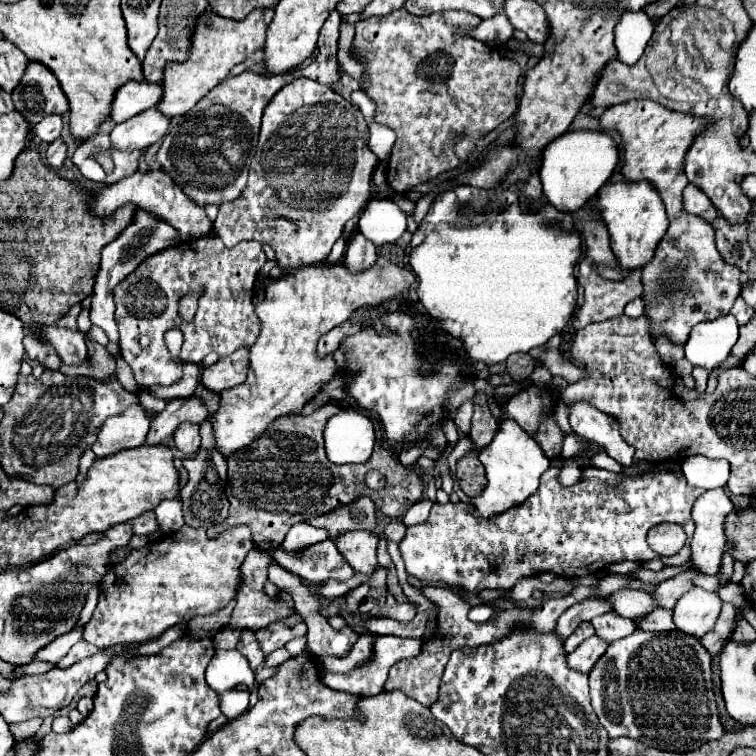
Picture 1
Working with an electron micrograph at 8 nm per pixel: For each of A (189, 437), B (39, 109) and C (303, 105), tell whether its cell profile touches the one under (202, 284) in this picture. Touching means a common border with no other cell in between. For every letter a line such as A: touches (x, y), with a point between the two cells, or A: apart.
A: apart
B: apart
C: touches (237, 243)

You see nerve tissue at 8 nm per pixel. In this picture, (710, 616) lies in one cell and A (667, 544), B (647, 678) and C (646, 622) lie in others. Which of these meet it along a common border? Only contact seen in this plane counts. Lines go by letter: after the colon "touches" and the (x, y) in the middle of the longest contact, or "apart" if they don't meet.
A: apart
B: touches (687, 633)
C: touches (672, 619)

